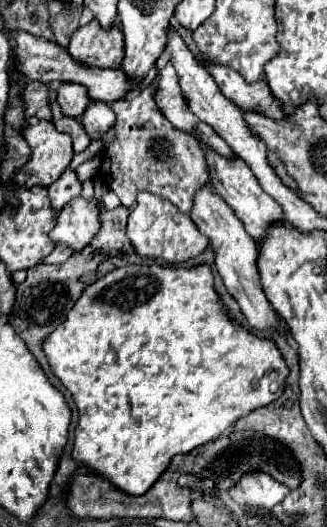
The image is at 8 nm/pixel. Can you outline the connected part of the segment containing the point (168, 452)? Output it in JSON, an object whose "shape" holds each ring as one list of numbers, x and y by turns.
{"shape":[[200,263,194,267,168,267,168,265,126,265,120,269,114,269,112,273,106,273,96,283,88,285,82,293,82,297,76,301,76,305,68,311,66,321,46,339,44,353,48,357,48,363,54,371,54,375,62,381,62,385,72,393,74,403,78,403,78,427,76,427,76,445,74,445,74,459,86,463,90,469,94,469,96,475,106,477,112,481,118,489,130,493,130,495,142,495,146,493,168,469,170,461,178,453,190,453,192,449,220,437,226,429,230,429,238,419,246,417,258,407,266,407,272,401,276,401,286,387,286,377,290,373,288,365,282,359,282,353,278,351,276,343,272,339,260,339,258,335,250,333,240,321,236,323,230,315,222,299,218,297,214,289,214,279,208,263]]}

